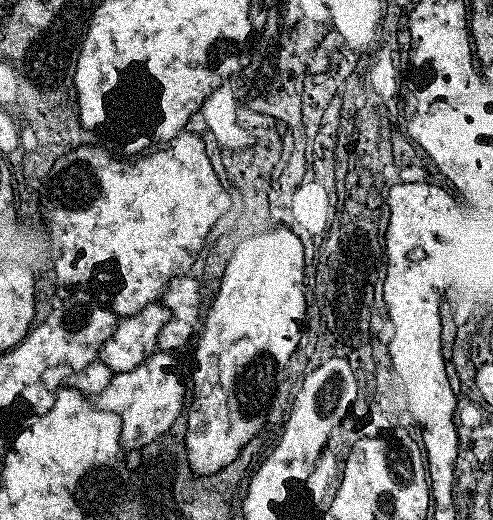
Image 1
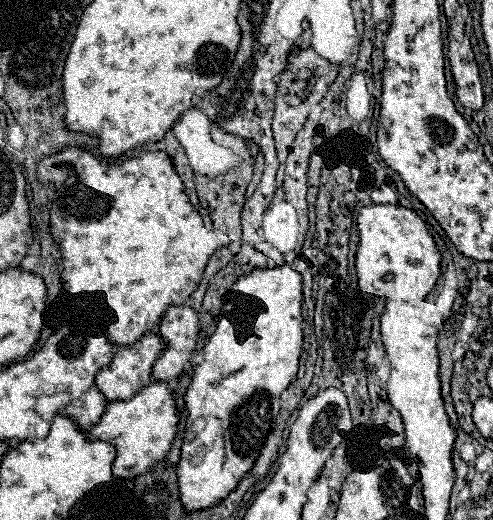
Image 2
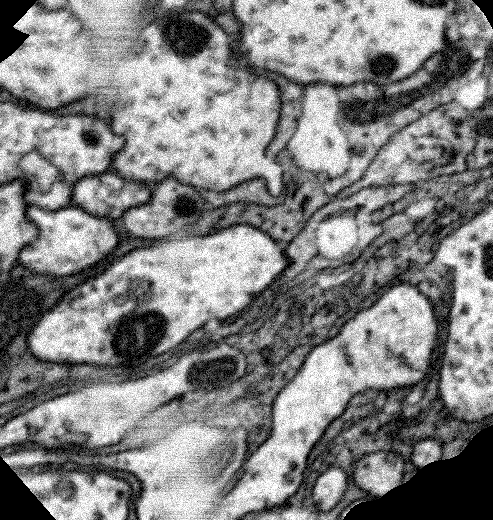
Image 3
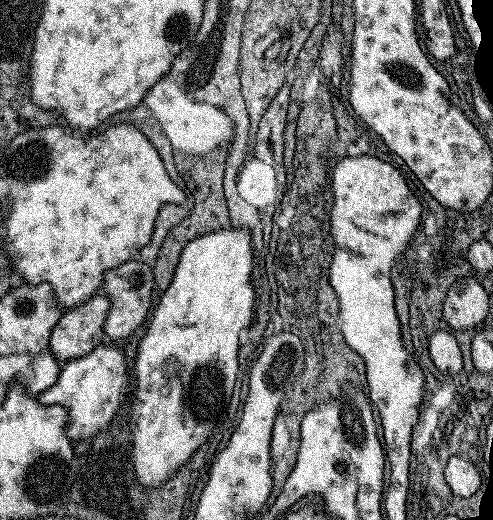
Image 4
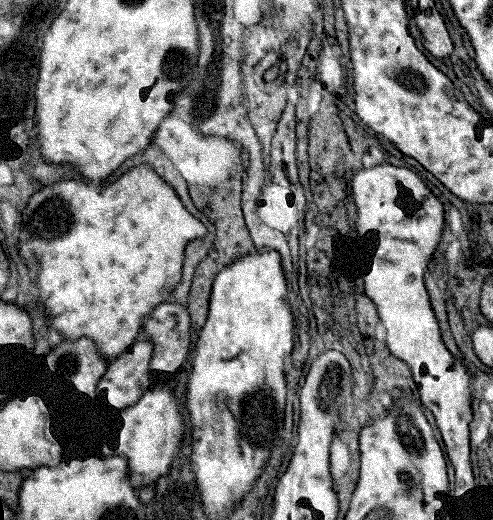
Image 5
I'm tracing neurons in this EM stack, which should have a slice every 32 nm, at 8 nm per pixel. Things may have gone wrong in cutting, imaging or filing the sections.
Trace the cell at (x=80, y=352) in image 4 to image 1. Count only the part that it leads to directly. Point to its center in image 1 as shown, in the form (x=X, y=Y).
(x=136, y=339)

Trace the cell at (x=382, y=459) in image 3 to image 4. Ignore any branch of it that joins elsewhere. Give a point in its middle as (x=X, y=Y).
(x=466, y=306)

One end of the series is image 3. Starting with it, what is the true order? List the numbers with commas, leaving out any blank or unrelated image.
3, 4, 5, 2, 1

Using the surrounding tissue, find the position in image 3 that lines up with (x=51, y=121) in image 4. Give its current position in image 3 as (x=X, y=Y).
(x=232, y=28)

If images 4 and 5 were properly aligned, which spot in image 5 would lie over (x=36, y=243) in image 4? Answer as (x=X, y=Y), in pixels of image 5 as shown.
(x=68, y=301)

